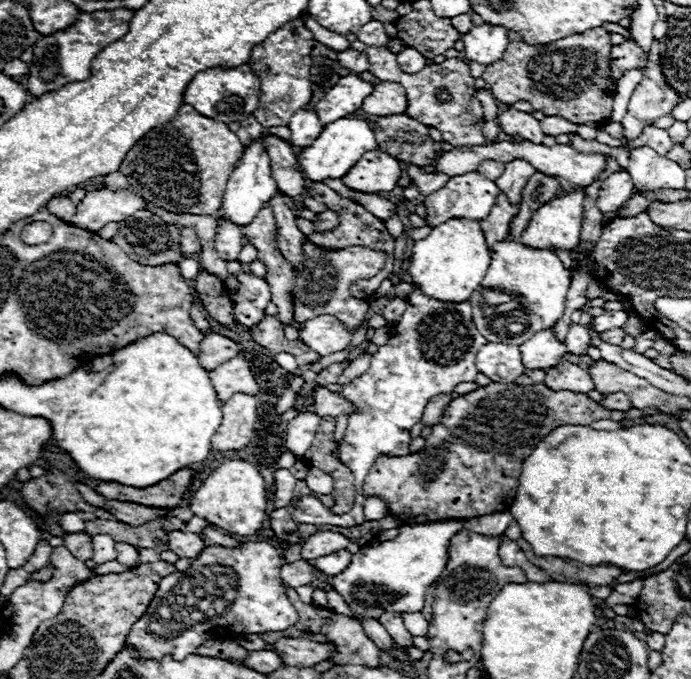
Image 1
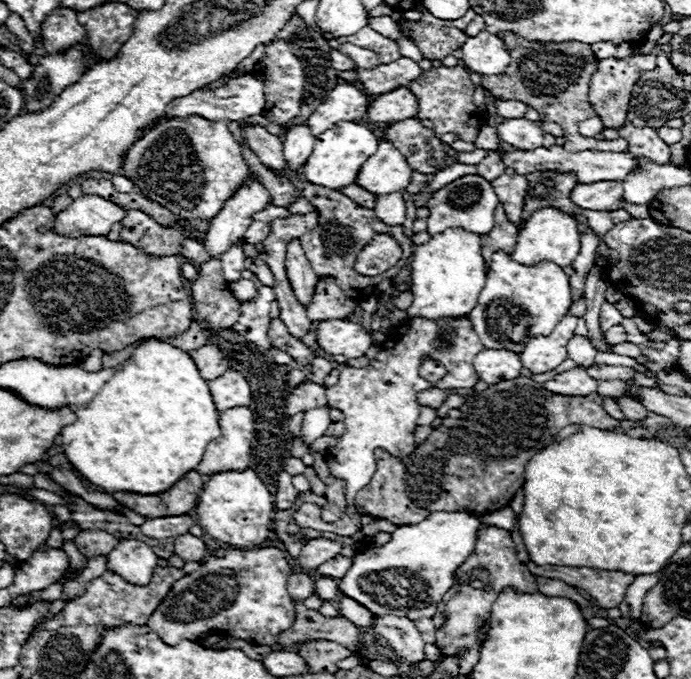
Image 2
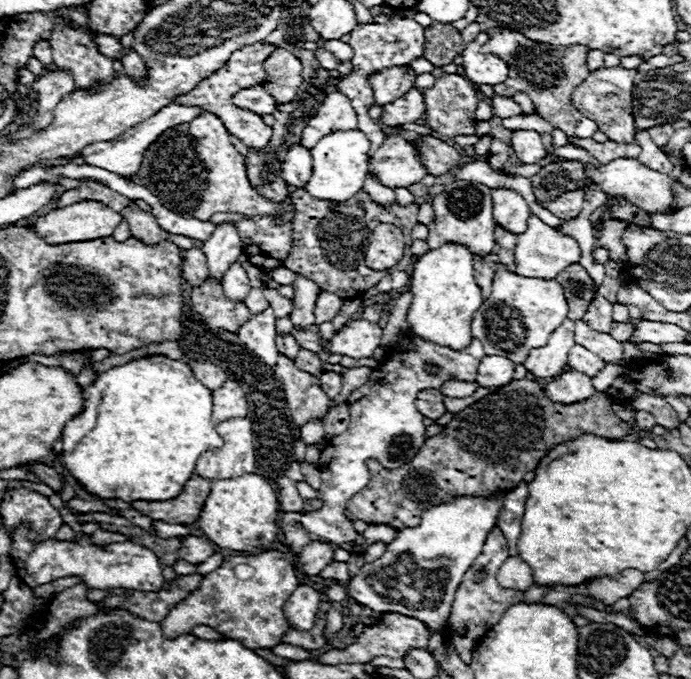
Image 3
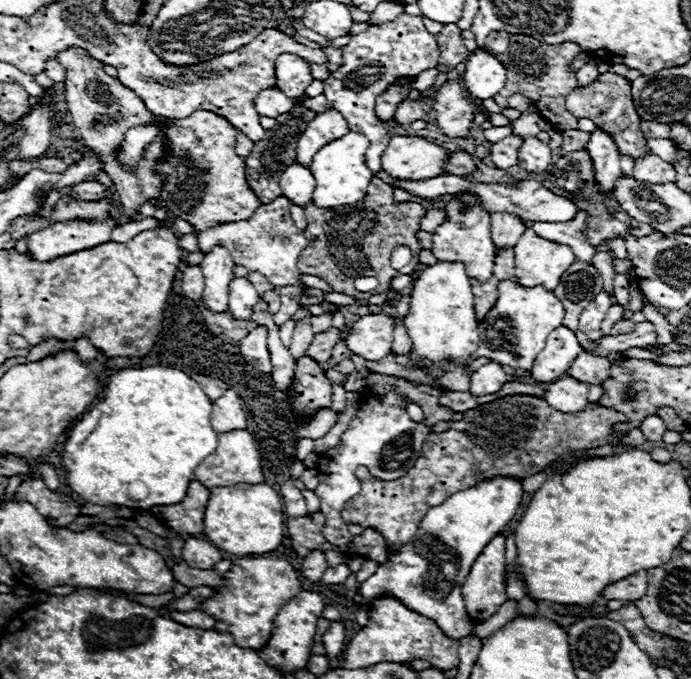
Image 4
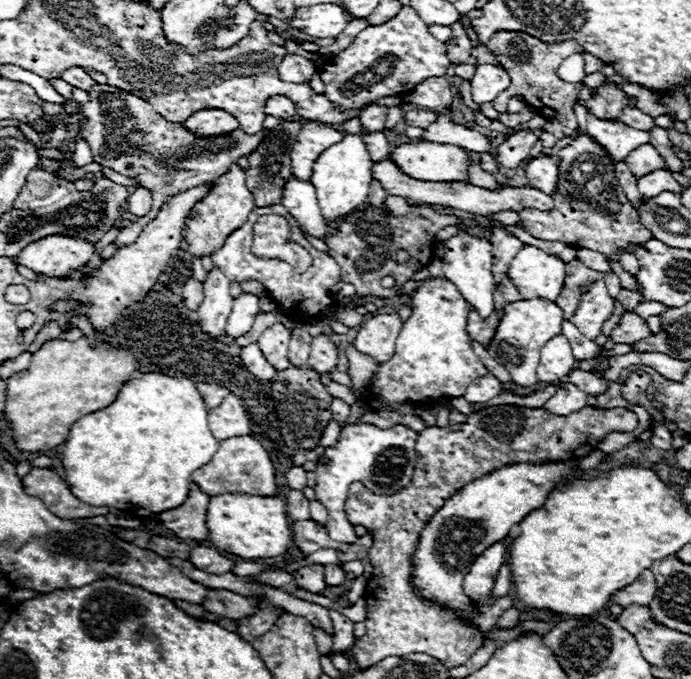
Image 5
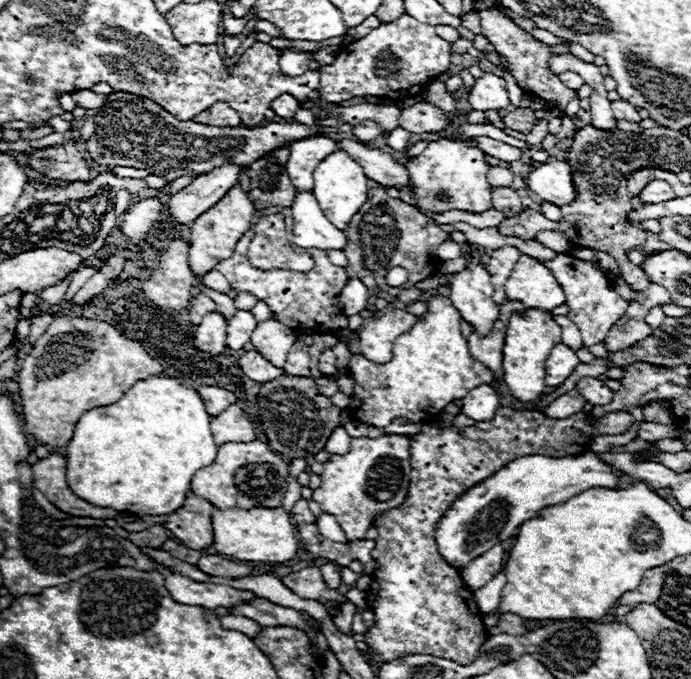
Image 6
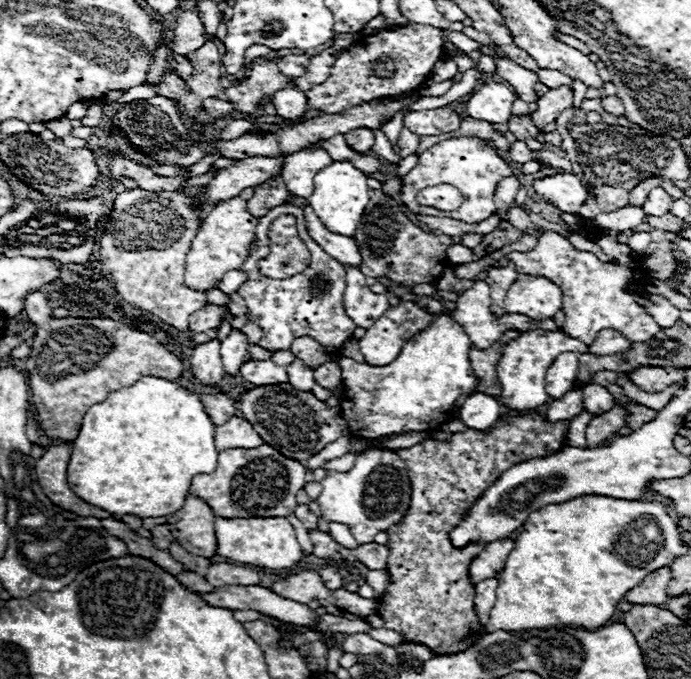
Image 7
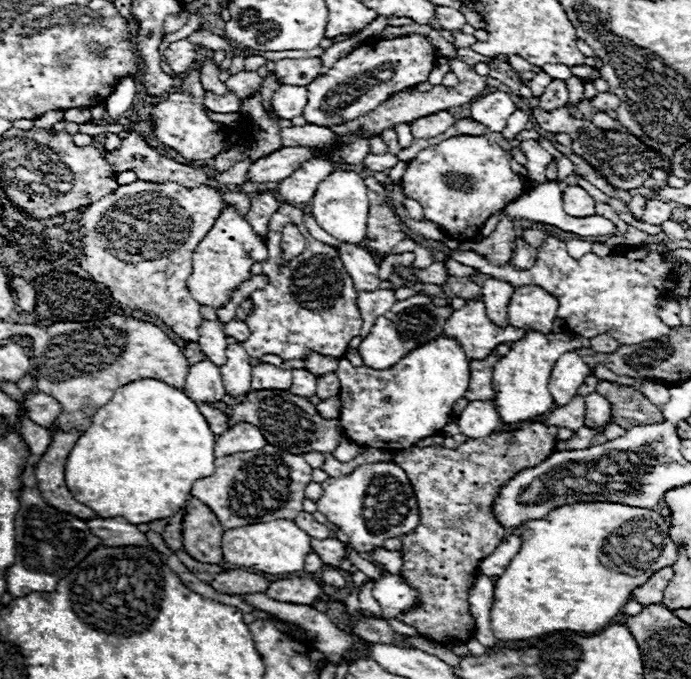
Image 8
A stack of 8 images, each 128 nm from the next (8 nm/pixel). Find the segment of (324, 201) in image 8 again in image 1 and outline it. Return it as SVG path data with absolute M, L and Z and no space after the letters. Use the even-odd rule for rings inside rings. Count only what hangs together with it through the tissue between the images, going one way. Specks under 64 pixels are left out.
M340 118L336 122L330 122L308 148L300 150L298 162L308 180L322 182L324 178L342 178L348 172L348 168L352 168L360 160L364 152L370 152L376 148L378 148L376 136L366 120Z

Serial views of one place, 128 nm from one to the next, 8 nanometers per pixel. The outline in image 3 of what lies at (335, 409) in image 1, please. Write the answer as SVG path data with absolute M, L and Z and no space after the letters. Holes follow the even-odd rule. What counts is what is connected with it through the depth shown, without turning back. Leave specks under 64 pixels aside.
M280 354L280 360L274 366L274 374L282 382L290 416L298 426L312 418L320 418L328 408L328 396L314 384L314 376L298 370L284 354Z

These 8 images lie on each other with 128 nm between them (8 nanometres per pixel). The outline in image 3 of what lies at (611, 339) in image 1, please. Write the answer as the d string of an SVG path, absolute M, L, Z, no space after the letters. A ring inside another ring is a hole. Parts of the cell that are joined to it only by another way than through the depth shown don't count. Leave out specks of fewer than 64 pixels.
M614 322L614 324L612 324L610 336L612 336L614 340L618 340L618 342L626 342L626 340L632 336L632 332L634 332L632 324L620 324L620 322Z

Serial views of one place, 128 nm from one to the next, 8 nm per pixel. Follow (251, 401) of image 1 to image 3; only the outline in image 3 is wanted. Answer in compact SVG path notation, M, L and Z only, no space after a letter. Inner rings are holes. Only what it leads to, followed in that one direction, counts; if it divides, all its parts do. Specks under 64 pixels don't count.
M230 418L226 422L220 422L218 426L220 436L224 436L224 444L220 448L204 452L196 464L196 472L202 478L238 478L246 472L256 472L256 460L254 460L254 432L248 418Z

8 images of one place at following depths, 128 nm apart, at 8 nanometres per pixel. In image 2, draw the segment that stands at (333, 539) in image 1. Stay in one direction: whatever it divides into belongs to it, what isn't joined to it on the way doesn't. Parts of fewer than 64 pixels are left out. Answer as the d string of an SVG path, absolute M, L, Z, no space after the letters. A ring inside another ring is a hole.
M314 538L314 540L308 540L308 542L302 546L302 552L300 552L298 560L300 560L300 566L302 566L302 568L314 570L314 568L318 568L320 564L328 562L330 558L338 556L340 550L342 550L342 544L336 542L336 540Z

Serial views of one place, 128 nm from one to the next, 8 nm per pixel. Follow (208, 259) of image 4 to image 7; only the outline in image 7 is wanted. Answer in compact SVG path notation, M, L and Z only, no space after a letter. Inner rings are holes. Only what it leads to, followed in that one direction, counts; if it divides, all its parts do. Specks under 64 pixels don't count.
M214 338L210 342L204 342L194 348L194 354L190 358L192 374L198 378L204 386L214 386L224 376L222 358L220 358L220 340Z

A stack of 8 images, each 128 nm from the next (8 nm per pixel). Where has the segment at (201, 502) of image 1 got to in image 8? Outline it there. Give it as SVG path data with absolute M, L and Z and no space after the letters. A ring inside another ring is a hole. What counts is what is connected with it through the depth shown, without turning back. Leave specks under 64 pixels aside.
M272 520L260 524L246 524L240 528L228 528L222 534L220 548L226 562L266 574L288 574L302 570L304 556L312 550L310 536L304 530L300 530L294 524L294 520Z

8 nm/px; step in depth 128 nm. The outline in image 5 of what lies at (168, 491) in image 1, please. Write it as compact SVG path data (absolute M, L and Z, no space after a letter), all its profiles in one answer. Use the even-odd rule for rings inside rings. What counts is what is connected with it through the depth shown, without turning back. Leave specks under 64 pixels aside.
M192 482L192 492L188 500L180 508L172 508L164 512L166 528L170 528L182 540L206 540L208 538L208 528L206 528L208 500L210 496Z

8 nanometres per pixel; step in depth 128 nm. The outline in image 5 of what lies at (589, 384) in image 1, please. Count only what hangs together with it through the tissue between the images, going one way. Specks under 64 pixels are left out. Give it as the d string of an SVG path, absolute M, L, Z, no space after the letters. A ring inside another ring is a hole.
M564 382L564 384L560 384L558 392L544 404L544 408L556 416L568 416L586 406L586 396L588 394L578 390L574 384Z

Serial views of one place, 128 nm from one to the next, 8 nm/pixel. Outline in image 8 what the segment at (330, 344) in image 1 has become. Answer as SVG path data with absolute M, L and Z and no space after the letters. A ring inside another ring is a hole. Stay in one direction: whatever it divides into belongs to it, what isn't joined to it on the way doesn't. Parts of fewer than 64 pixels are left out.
M416 294L416 296L408 298L408 300L396 302L390 308L390 312L386 312L384 316L380 316L374 322L370 334L358 346L358 352L360 352L360 356L364 360L364 366L374 368L374 370L390 368L400 358L404 358L406 352L410 352L412 348L440 336L450 314L452 314L452 308L448 308L448 306L438 308L438 306L434 306L430 302L430 296L424 296L424 294Z

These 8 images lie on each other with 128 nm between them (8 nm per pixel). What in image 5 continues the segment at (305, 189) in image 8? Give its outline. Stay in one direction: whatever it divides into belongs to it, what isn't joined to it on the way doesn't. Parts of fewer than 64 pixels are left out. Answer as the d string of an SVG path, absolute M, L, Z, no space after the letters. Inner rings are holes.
M306 122L302 126L300 138L292 148L292 170L294 176L300 180L310 180L312 176L312 164L316 162L316 156L324 152L324 148L336 144L342 140L342 132L320 122Z

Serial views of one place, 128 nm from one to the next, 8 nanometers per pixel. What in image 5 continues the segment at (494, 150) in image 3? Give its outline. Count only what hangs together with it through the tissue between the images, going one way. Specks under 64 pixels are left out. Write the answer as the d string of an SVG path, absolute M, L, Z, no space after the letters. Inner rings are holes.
M522 130L514 136L510 136L506 142L496 146L494 158L502 168L516 168L520 166L526 156L530 154L534 142L540 138L540 130Z

